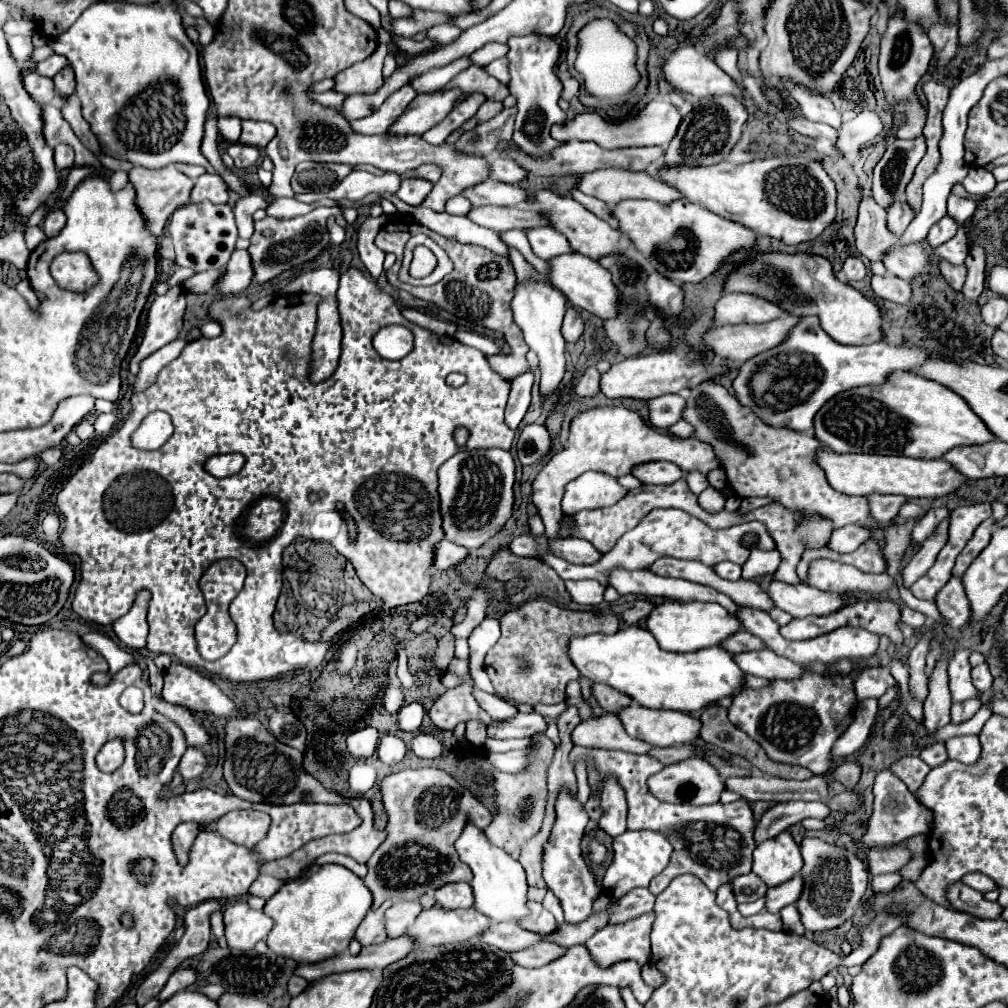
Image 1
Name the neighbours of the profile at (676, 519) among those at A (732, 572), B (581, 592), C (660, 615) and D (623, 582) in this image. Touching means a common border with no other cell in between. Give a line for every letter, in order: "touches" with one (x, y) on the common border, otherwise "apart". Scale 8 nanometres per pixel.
A: touches (727, 561)
B: touches (587, 578)
C: apart
D: touches (624, 568)

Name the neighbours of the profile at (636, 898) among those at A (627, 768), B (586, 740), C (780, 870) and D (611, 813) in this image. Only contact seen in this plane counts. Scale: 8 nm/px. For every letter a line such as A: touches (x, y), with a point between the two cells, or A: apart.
A: touches (651, 892)
B: apart
C: apart
D: apart

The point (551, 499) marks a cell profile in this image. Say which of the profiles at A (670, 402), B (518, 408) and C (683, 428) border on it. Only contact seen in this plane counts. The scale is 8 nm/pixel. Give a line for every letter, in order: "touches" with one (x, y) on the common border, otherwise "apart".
A: touches (657, 428)
B: apart
C: touches (676, 436)

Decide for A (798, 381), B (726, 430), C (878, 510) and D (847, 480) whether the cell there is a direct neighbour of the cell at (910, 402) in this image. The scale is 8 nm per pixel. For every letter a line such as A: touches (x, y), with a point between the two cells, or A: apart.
A: touches (858, 386)
B: touches (817, 438)
C: apart
D: touches (878, 454)

